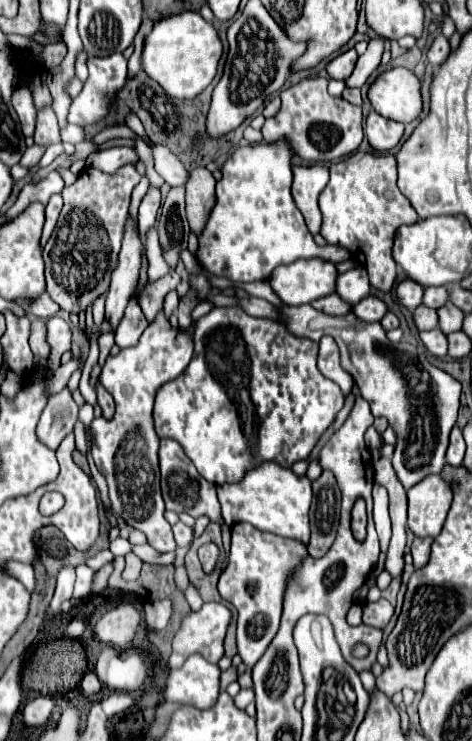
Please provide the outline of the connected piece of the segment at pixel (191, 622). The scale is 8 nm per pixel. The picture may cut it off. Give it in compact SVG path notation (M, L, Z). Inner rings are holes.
M204 603L200 611L190 611L172 640L170 668L178 669L194 653L200 653L206 661L220 661L228 623L230 611L222 603Z

